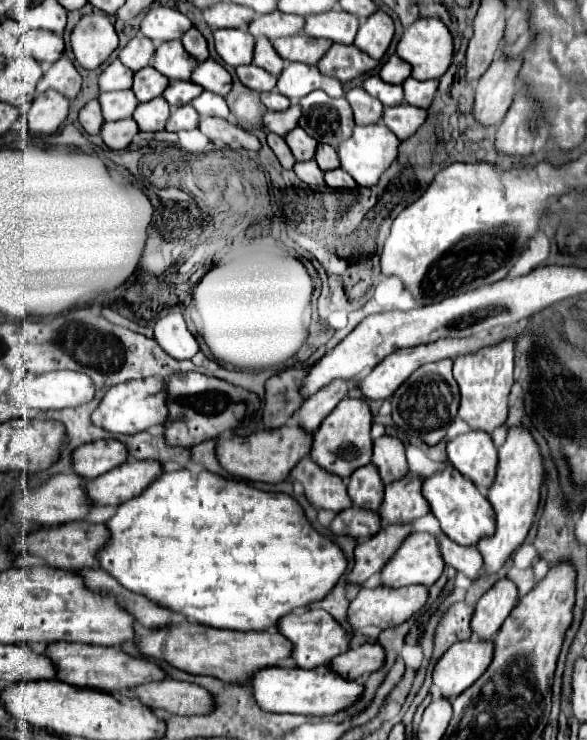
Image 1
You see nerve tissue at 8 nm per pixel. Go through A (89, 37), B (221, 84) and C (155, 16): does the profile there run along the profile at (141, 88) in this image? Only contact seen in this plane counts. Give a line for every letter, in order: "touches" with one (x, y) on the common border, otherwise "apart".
A: apart
B: apart
C: apart

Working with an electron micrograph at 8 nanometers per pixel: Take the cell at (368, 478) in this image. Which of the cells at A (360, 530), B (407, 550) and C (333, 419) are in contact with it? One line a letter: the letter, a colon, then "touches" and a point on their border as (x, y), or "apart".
A: touches (365, 508)
B: apart
C: touches (356, 469)

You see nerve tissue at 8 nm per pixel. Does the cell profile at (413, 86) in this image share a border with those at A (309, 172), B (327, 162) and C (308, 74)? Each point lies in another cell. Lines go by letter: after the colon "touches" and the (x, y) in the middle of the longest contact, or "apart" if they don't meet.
A: apart
B: apart
C: apart

